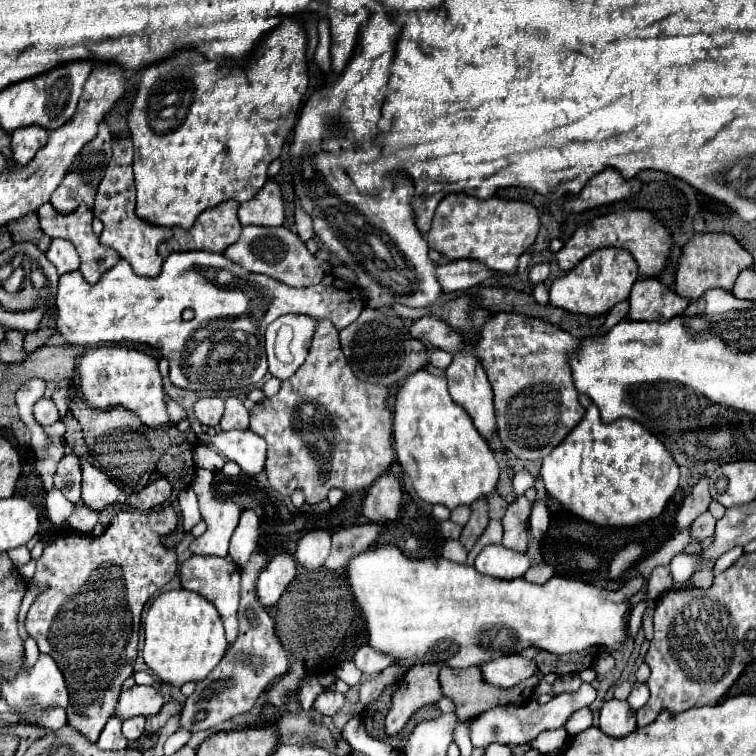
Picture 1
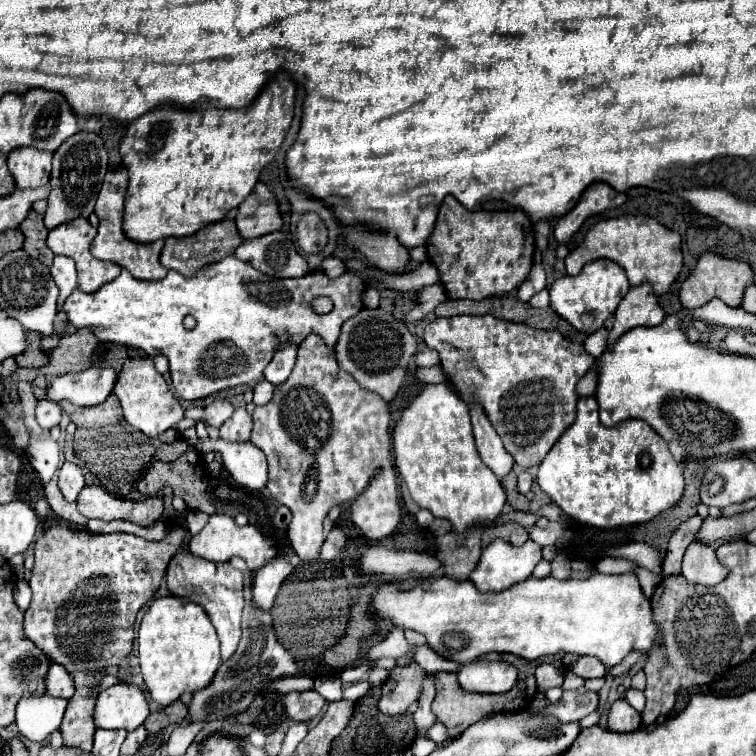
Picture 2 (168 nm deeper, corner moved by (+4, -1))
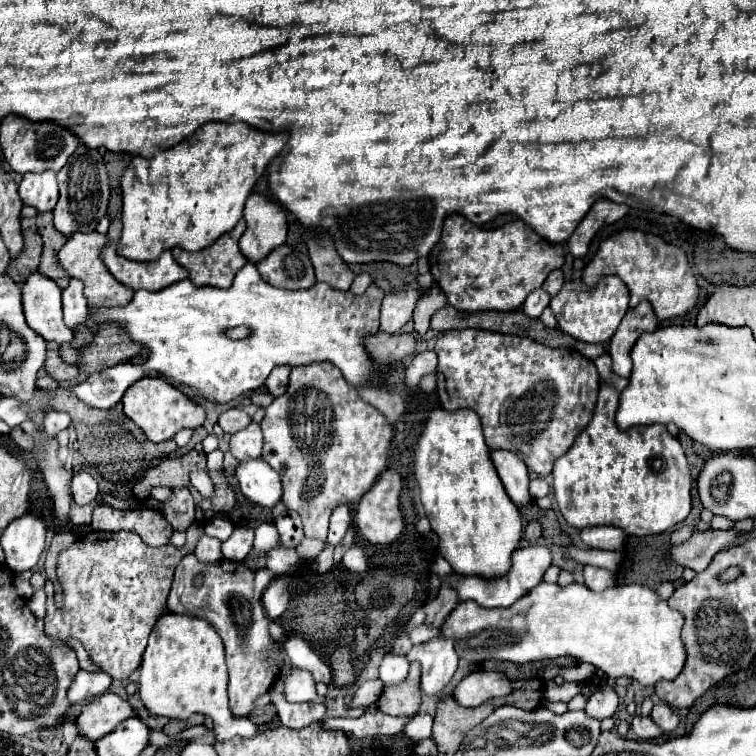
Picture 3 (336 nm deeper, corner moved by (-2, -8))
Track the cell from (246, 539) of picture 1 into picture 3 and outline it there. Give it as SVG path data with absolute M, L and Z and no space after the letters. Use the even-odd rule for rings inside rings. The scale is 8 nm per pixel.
M236 527L232 535L222 542L222 553L225 559L240 562L250 553L253 547L254 529L252 527Z

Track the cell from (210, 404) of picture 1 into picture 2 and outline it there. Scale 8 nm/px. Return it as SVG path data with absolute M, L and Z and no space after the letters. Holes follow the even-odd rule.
M214 400L212 404L208 404L204 408L204 416L206 416L206 422L214 428L220 428L234 412L234 406L226 400Z

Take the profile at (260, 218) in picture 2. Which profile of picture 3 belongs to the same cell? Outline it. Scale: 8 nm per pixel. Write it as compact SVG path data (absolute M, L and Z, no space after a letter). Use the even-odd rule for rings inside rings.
M252 193L244 207L246 231L240 237L240 249L248 261L258 263L272 249L286 241L288 219L286 213L264 195Z

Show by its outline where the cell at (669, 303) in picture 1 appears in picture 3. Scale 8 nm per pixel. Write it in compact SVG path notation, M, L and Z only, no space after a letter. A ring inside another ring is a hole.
M642 301L642 303L638 303L638 307L628 309L618 331L614 333L614 337L610 339L610 345L608 345L608 353L612 357L612 367L614 367L616 375L622 375L622 377L630 375L632 345L644 331L656 331L656 327L658 327L658 319L648 301Z

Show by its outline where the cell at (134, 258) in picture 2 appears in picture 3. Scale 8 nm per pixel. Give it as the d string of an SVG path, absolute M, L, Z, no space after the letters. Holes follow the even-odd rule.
M118 213L110 221L110 229L106 233L108 235L108 245L100 253L108 271L120 283L132 287L134 291L138 291L138 289L160 291L160 289L188 277L188 271L174 261L174 257L168 249L156 261L140 261L138 263L138 261L120 257L116 253L116 243L120 239L120 231L122 231L122 215Z

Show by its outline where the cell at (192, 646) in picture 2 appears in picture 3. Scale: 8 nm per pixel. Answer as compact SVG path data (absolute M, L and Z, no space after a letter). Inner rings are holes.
M164 613L148 639L142 657L138 691L146 709L168 719L188 719L192 713L210 715L218 741L232 737L254 737L256 725L248 717L232 717L228 707L228 671L220 635L210 623L178 613Z

